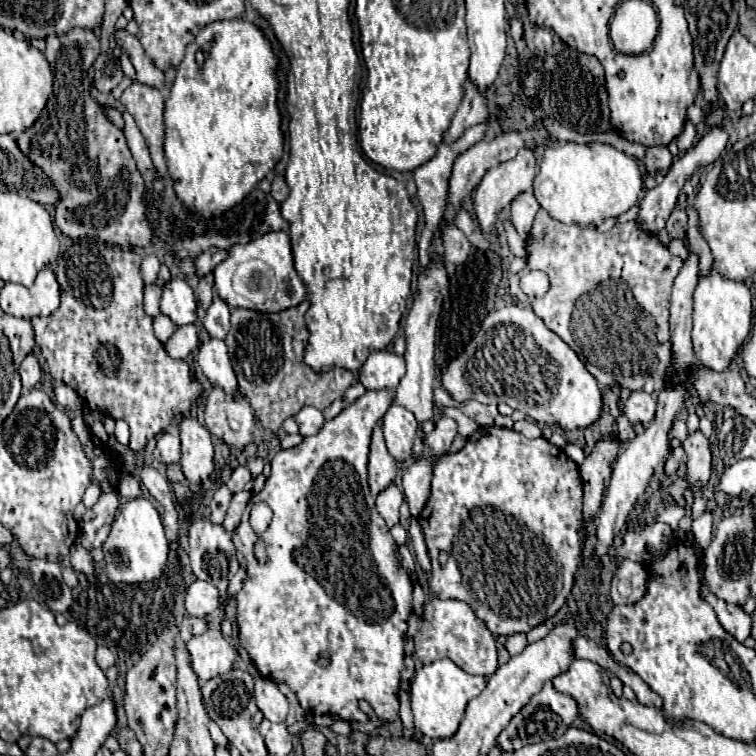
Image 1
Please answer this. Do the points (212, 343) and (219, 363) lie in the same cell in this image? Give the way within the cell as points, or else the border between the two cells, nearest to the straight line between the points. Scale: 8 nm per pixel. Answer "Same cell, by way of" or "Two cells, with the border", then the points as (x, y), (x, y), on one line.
Same cell, by way of (218, 355)

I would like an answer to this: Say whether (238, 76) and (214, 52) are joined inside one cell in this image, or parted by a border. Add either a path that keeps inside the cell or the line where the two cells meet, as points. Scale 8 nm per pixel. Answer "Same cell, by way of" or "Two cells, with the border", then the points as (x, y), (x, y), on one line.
Same cell, by way of (223, 67)

